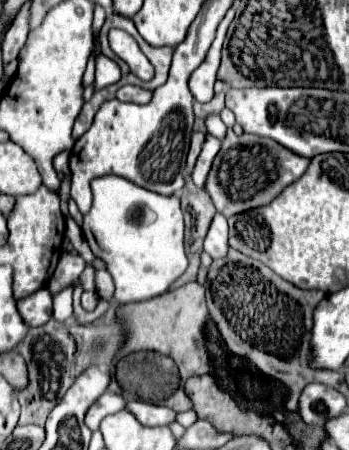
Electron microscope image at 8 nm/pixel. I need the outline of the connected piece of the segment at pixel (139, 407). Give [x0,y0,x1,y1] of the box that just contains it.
[127,402,177,426]

